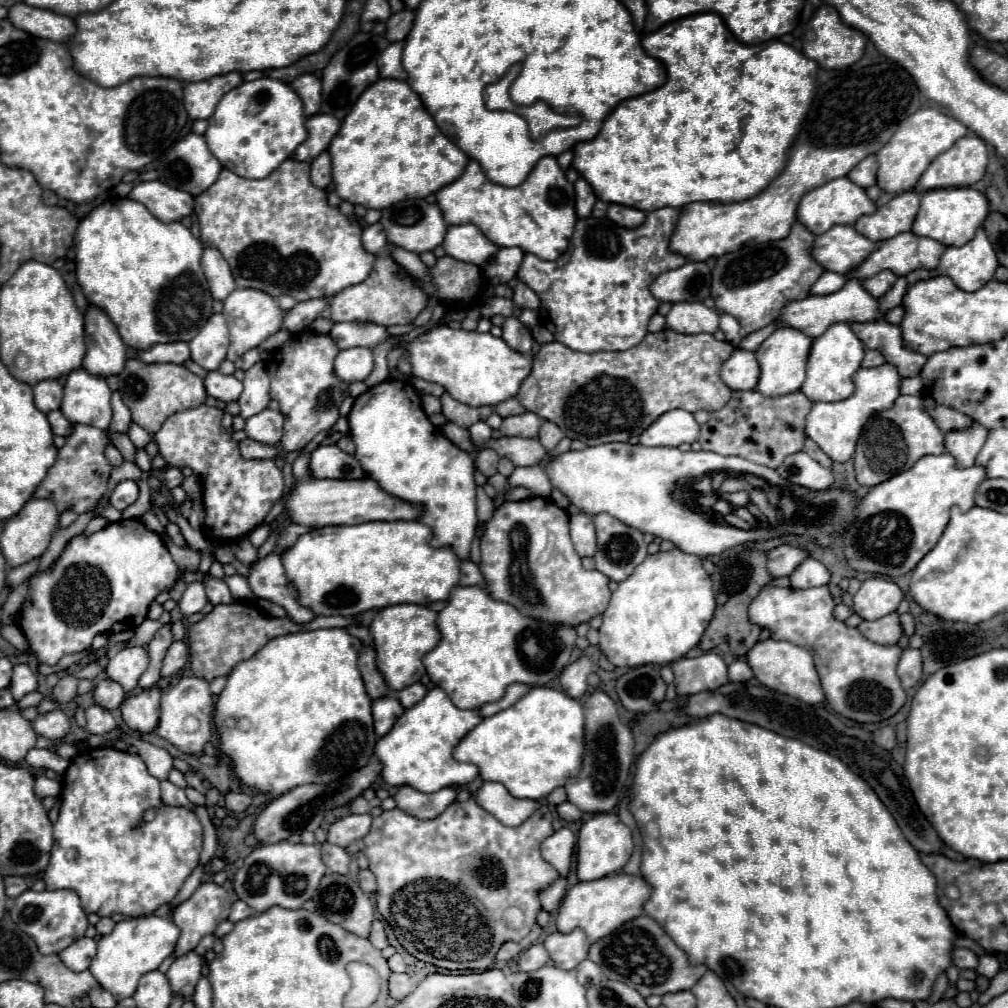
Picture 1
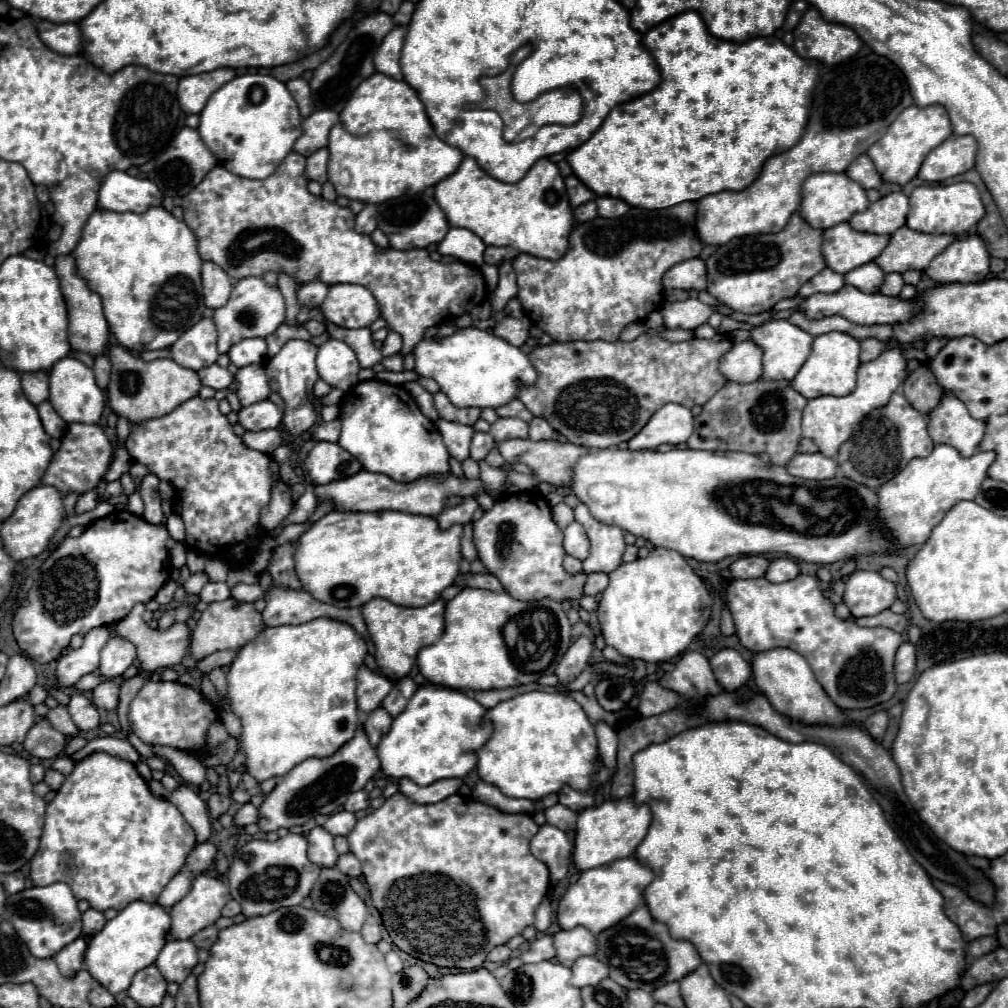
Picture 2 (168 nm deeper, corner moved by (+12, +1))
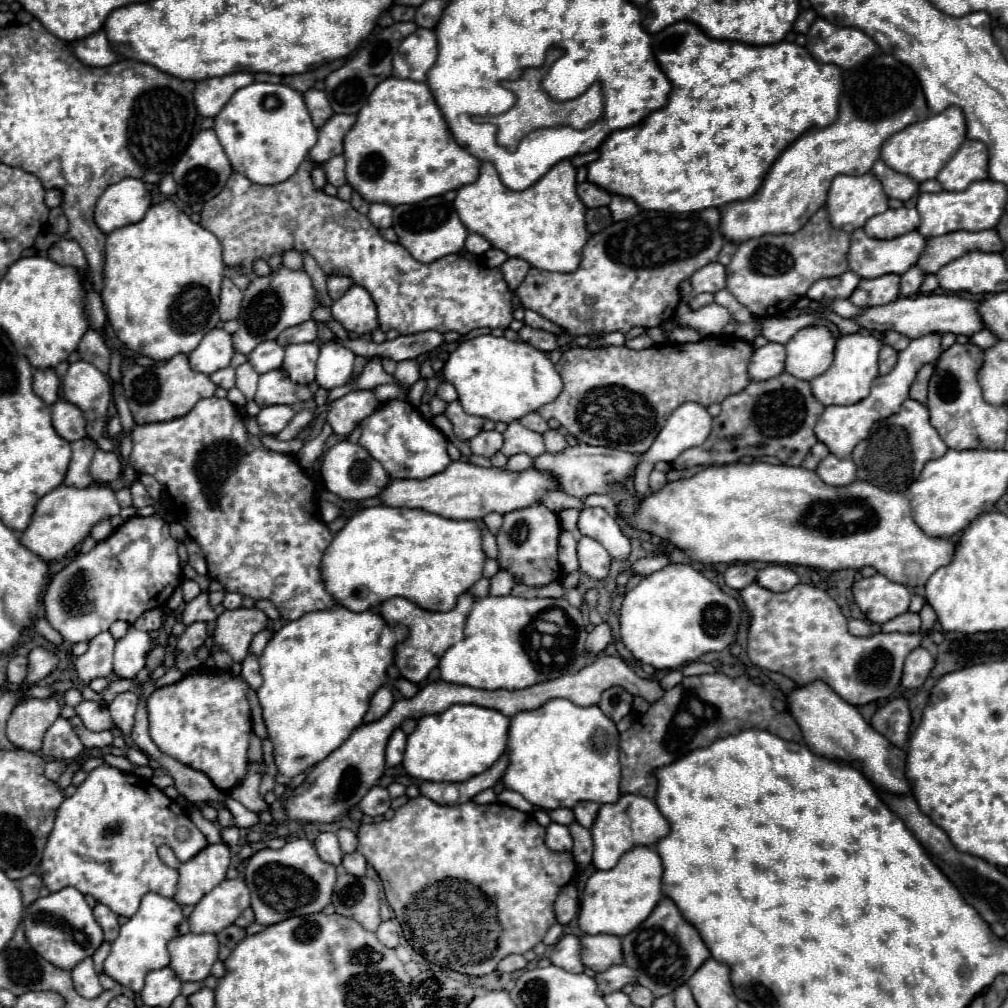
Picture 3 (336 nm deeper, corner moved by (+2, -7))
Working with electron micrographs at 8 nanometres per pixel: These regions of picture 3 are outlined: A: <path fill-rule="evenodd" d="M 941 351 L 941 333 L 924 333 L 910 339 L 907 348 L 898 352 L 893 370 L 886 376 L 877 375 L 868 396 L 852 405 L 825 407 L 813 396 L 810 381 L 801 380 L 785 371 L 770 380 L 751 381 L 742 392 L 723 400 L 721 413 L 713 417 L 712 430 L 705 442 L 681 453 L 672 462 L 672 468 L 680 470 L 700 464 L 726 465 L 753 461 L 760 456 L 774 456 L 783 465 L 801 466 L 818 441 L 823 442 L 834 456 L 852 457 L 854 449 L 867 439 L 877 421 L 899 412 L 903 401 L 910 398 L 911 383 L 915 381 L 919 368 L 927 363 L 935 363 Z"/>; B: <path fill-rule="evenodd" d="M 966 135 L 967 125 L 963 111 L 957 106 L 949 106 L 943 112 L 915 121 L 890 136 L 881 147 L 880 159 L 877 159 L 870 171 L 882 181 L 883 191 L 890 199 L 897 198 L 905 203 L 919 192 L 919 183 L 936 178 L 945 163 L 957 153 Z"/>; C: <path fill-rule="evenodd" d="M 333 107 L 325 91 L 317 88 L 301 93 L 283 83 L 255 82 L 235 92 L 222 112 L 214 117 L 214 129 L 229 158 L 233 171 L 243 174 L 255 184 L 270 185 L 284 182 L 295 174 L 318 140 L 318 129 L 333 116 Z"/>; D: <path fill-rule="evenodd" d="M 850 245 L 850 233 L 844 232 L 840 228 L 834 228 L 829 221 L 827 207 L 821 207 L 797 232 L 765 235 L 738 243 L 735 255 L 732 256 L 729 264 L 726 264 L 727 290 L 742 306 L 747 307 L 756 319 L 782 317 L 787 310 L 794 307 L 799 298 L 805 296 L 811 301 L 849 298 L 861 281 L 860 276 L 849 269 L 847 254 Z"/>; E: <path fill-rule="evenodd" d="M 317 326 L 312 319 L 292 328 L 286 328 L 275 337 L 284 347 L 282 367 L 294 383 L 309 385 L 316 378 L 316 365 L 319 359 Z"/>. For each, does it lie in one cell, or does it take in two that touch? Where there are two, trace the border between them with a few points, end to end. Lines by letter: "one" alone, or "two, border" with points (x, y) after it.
A: two, border (825, 407), (815, 421), (813, 428), (817, 441)
B: two, border (879, 159), (896, 171), (905, 173), (919, 182)
C: two, border (302, 93), (301, 95), (312, 123), (318, 128)
D: two, border (848, 269), (838, 275), (821, 277), (806, 292), (806, 295)
E: two, border (316, 340), (292, 342), (283, 346)

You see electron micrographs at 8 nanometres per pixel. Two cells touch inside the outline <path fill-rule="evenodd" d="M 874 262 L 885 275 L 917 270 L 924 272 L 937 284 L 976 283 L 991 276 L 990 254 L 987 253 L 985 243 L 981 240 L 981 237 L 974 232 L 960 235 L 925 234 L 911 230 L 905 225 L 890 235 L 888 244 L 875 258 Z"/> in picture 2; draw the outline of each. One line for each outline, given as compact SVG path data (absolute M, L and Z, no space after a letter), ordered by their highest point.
M907 225L902 226L890 235L890 240L886 244L884 250L879 253L879 256L875 258L875 264L881 268L885 275L889 273L904 273L907 270L925 271L929 266L934 256L938 256L938 253L943 252L946 246L949 246L950 241L961 239L966 237L968 233L960 235L937 235L937 234L925 234L923 232L917 232L911 230Z
M970 232L966 237L950 241L923 272L937 284L981 282L991 276L990 254L981 237Z

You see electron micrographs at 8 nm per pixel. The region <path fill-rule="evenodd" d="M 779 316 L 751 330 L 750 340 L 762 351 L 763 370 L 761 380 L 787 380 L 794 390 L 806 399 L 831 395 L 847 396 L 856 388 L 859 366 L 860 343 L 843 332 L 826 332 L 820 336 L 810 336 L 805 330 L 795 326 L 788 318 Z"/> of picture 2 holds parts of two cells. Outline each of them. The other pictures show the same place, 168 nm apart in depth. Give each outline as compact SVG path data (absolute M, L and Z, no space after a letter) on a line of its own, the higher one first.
M775 316L774 319L753 328L750 332L750 340L762 351L761 380L793 380L811 353L814 336L810 336L805 330L792 324L788 318L783 317L783 320L779 320L779 318L779 316Z
M838 331L820 334L814 337L807 361L801 366L795 378L790 380L790 384L806 399L824 395L847 396L856 388L856 376L862 364L859 355L860 343L853 336Z

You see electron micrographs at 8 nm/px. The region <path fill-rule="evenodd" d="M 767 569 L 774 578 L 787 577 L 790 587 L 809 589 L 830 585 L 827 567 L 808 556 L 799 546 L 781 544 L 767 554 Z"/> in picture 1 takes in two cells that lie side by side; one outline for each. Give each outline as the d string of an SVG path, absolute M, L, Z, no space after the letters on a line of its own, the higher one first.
M781 544L767 554L767 569L774 578L787 577L797 569L808 553L799 546Z
M811 556L803 559L788 579L790 587L794 587L794 589L809 589L820 587L820 585L830 585L830 573L827 567L817 559L812 559Z

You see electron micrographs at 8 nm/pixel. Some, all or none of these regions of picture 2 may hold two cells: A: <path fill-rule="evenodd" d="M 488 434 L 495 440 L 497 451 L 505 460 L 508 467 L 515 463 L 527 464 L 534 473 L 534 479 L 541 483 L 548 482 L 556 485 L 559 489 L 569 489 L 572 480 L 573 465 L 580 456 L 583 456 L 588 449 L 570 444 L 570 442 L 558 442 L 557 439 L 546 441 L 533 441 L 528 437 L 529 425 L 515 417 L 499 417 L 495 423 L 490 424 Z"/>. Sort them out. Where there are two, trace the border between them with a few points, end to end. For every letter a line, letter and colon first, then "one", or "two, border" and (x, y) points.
A: two, border (528, 437), (510, 437), (496, 443)

